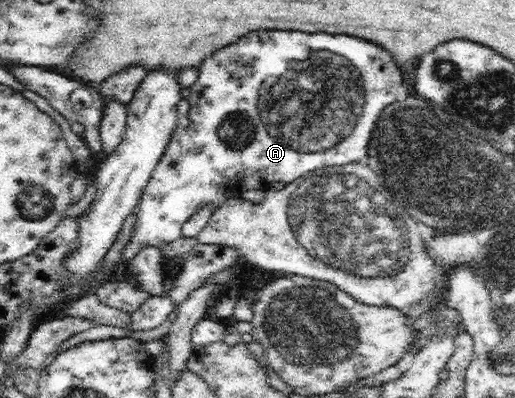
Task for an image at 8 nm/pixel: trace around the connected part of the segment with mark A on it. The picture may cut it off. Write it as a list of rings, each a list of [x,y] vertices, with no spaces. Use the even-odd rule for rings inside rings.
[[[255,30],[237,42],[229,44],[227,48],[221,48],[213,53],[213,56],[207,56],[205,60],[198,65],[198,76],[191,88],[191,94],[187,98],[190,104],[190,110],[186,117],[179,120],[173,130],[169,144],[164,150],[159,164],[152,172],[151,178],[144,188],[142,197],[137,204],[138,212],[135,213],[135,222],[133,232],[131,232],[125,246],[123,246],[122,256],[119,257],[116,268],[113,270],[121,276],[130,274],[128,264],[133,262],[133,258],[139,255],[144,248],[162,249],[169,243],[182,237],[182,226],[195,213],[199,212],[206,204],[216,204],[217,207],[223,206],[229,199],[237,199],[241,192],[251,189],[265,190],[271,182],[284,182],[284,184],[297,180],[303,174],[315,171],[317,168],[339,167],[350,162],[361,162],[366,158],[369,146],[370,133],[373,132],[374,125],[377,124],[377,118],[386,106],[393,104],[397,96],[397,86],[403,84],[403,76],[399,65],[393,60],[392,53],[383,46],[375,46],[373,42],[347,36],[347,34],[311,34],[309,32],[297,32],[297,30]]]

